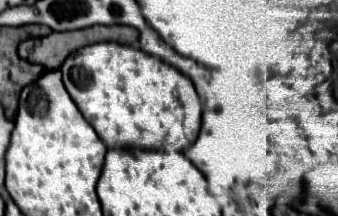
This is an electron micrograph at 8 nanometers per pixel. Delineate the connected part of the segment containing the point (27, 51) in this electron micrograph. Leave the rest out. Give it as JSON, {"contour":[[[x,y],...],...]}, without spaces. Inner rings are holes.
{"contour":[[[94,26],[94,28],[82,28],[78,32],[50,32],[48,36],[20,42],[18,56],[28,62],[44,66],[46,70],[56,70],[62,66],[64,58],[70,52],[106,40],[120,44],[136,44],[138,30],[128,26]]]}

